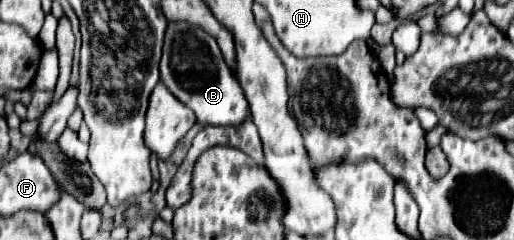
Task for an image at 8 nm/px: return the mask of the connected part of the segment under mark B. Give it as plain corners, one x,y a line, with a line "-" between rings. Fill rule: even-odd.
170,22
166,28
160,82
188,108
194,110
200,124
236,126
250,114
244,92
236,76
226,66
216,40
200,26
190,22
-
190,84
190,86
188,86

